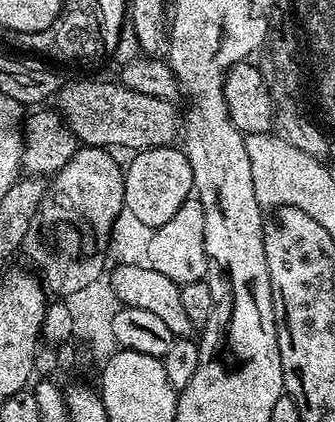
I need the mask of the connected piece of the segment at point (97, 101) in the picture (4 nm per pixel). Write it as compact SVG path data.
M72 81L61 84L60 92L54 98L55 108L70 127L77 142L88 147L113 147L117 145L120 149L163 149L171 146L172 141L177 140L178 125L176 129L176 109L171 100L162 97L151 97L142 95L133 89L112 81Z

